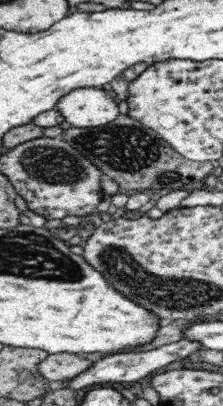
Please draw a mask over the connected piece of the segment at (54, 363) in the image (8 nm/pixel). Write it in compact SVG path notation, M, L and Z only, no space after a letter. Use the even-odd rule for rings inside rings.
M59 353L48 354L40 364L38 364L38 373L42 378L48 381L64 380L72 378L90 368L92 363L80 359L78 355Z

